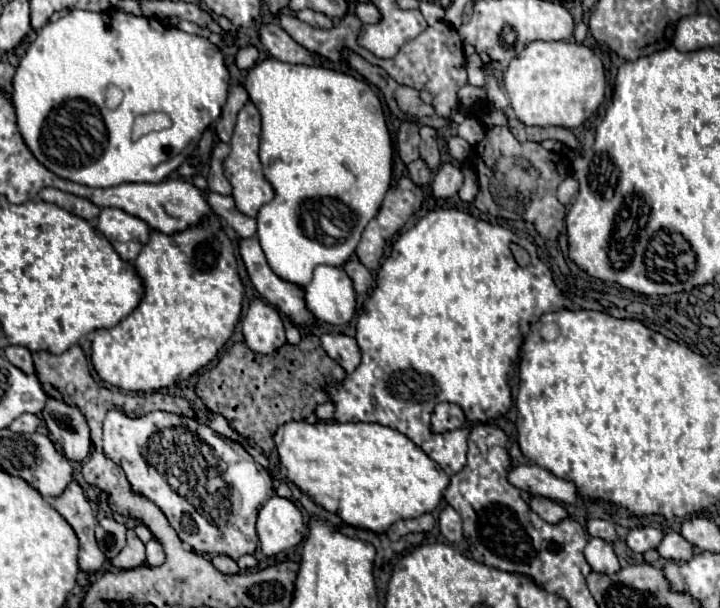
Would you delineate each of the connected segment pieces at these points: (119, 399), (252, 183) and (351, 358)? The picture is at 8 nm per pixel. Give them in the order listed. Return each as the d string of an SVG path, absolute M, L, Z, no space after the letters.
M73 345L69 351L61 353L61 355L53 355L47 351L35 351L33 353L33 363L35 363L35 373L43 385L43 389L49 393L49 385L51 389L55 387L61 393L61 399L67 403L75 403L79 409L83 409L85 415L105 415L109 409L117 409L121 413L149 413L149 411L171 411L177 415L187 415L193 417L193 409L191 403L183 397L173 397L173 395L165 395L165 393L119 393L119 391L111 391L105 387L99 387L97 381L91 377L91 371L85 363L85 353L79 345Z
M247 101L243 105L243 109L239 111L237 117L237 125L235 125L235 133L231 137L231 153L223 163L225 169L225 177L229 179L231 187L233 187L233 199L237 209L247 215L247 217L255 217L259 207L269 203L273 199L273 187L269 185L269 181L263 177L263 169L259 163L259 133L261 133L261 117L259 111L255 109L255 105L251 101Z
M321 335L321 345L325 349L325 353L335 359L347 373L353 373L355 367L361 361L361 353L359 347L355 343L353 337L349 335Z

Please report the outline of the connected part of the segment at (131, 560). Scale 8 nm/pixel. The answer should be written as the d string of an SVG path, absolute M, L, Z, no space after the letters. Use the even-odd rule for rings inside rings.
M127 529L127 547L111 561L115 567L121 567L121 569L133 569L145 563L145 545L133 533L133 529Z

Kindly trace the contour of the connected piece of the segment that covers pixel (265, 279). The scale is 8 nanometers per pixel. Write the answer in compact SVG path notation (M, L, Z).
M243 239L239 243L239 251L245 261L251 283L255 285L259 295L263 299L267 299L273 307L277 307L293 325L311 327L313 315L305 307L303 289L299 285L283 281L281 277L277 277L271 271L259 241L257 239Z

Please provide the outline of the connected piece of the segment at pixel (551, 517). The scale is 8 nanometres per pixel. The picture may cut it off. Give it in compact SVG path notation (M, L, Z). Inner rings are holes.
M533 497L531 499L531 509L543 519L543 521L547 521L547 523L559 523L559 521L563 521L563 519L567 519L567 509L565 507L561 507L559 503L555 503L555 501L551 501L551 499L547 499L547 497Z

